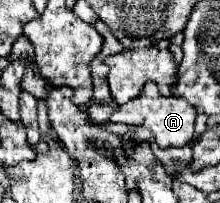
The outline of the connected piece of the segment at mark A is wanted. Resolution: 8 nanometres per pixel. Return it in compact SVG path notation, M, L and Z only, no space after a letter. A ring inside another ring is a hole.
M148 82L142 96L122 104L116 108L116 112L110 116L112 122L122 122L122 124L138 124L138 126L146 126L160 148L170 148L170 146L186 146L192 136L194 136L194 120L196 120L196 112L194 106L188 104L182 98L176 96L162 96L158 86L154 82Z

